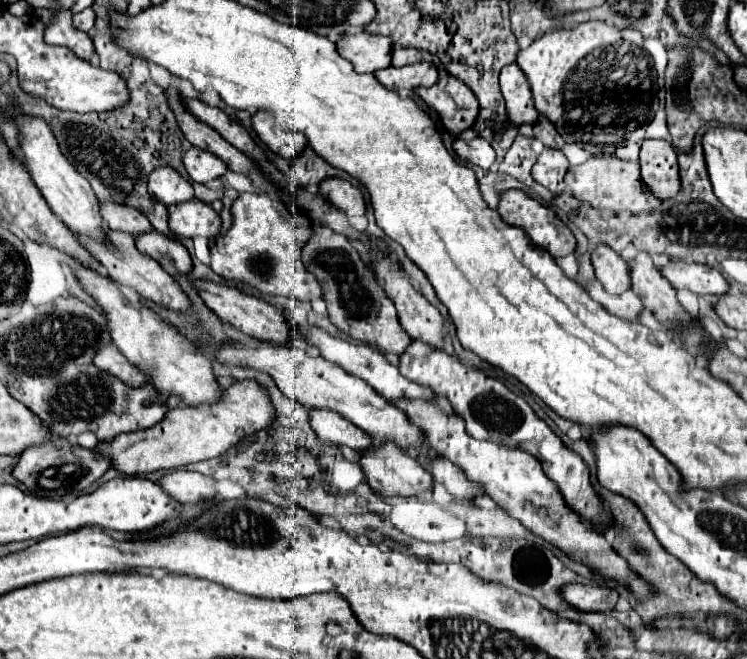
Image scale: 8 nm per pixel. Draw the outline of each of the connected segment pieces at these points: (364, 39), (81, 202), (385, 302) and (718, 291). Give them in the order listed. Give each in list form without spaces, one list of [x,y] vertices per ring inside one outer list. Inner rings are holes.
[[[360,31],[342,35],[336,43],[336,49],[340,57],[348,59],[354,65],[356,73],[374,73],[390,65],[392,41],[390,37]]]
[[[8,109],[8,113],[20,123],[20,139],[22,139],[22,153],[24,153],[24,161],[26,167],[32,175],[32,181],[36,183],[36,187],[40,189],[40,193],[44,195],[44,199],[48,201],[50,209],[54,211],[54,215],[74,233],[90,237],[98,243],[104,243],[108,249],[114,249],[114,245],[108,241],[106,235],[106,225],[102,221],[100,215],[100,201],[96,197],[96,193],[90,189],[90,183],[86,181],[86,177],[82,177],[72,165],[70,161],[66,161],[66,157],[60,153],[58,141],[52,135],[50,127],[40,121],[40,119],[30,119],[24,117],[20,119],[16,111]]]
[[[312,221],[312,225],[316,229],[316,235],[304,247],[302,261],[306,263],[306,267],[316,275],[316,279],[322,285],[330,321],[342,333],[346,333],[350,339],[362,341],[382,353],[400,357],[408,349],[412,339],[398,321],[394,301],[390,301],[390,297],[386,297],[384,289],[378,287],[378,281],[376,281],[372,269],[360,259],[358,251],[352,247],[350,239],[334,233],[332,229],[324,229],[322,225],[318,225],[318,221]]]
[[[680,259],[660,267],[660,273],[674,285],[674,289],[688,289],[696,295],[722,295],[728,291],[726,279],[708,265],[684,263]]]

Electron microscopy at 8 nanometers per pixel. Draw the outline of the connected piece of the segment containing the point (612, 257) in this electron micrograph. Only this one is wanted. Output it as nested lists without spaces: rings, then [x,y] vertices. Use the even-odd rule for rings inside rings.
[[[600,245],[596,251],[592,251],[592,265],[596,271],[596,279],[608,293],[622,293],[630,289],[628,263],[608,245]]]

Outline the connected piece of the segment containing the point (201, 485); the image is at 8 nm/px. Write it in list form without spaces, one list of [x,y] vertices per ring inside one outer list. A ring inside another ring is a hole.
[[[172,471],[158,481],[158,485],[180,503],[202,503],[216,497],[214,479],[192,471]]]

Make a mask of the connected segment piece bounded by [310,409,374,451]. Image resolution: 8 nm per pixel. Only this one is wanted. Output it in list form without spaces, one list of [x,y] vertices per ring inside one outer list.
[[[312,409],[310,425],[320,439],[330,441],[334,447],[350,447],[350,449],[362,451],[374,445],[374,441],[366,433],[362,433],[362,429],[358,429],[354,423],[346,421],[342,415],[334,411]]]

